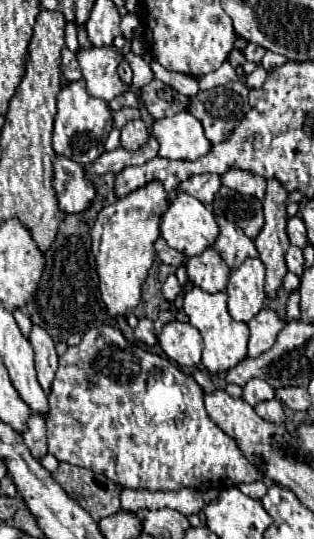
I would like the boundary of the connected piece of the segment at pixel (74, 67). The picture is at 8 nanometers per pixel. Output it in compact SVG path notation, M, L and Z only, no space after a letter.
M65 47L63 49L63 61L61 61L61 71L67 81L77 81L81 77L81 69L77 63L77 57Z

